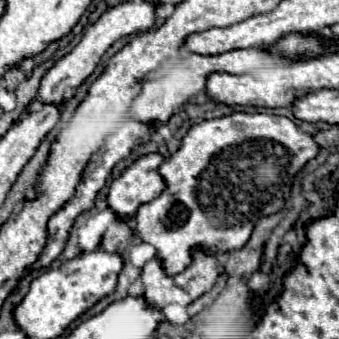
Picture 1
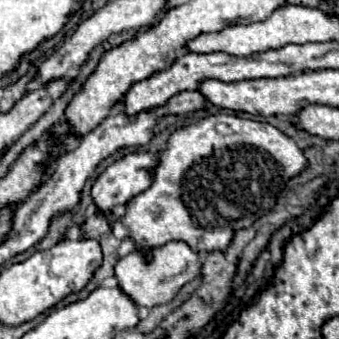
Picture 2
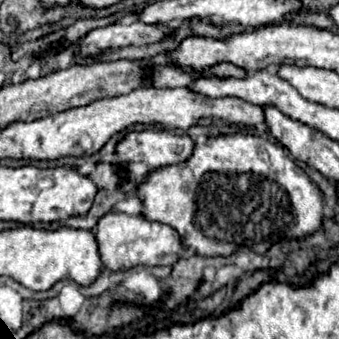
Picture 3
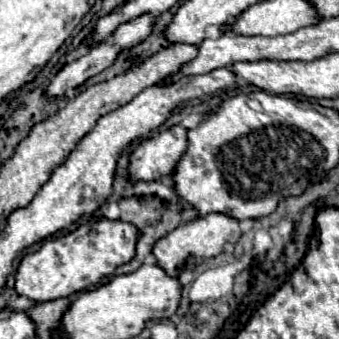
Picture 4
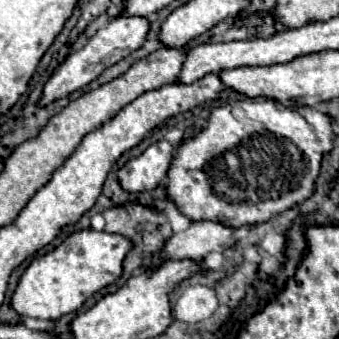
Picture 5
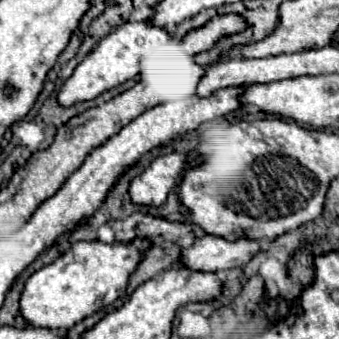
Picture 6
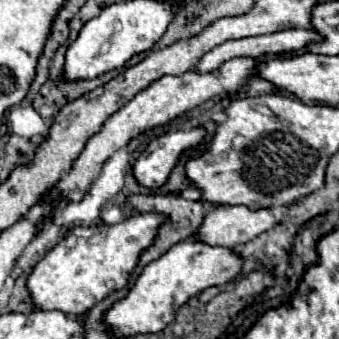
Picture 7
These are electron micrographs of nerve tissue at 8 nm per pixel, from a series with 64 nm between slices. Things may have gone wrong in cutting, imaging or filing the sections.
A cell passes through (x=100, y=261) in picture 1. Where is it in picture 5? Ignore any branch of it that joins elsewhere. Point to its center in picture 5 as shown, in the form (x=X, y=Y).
(x=56, y=285)

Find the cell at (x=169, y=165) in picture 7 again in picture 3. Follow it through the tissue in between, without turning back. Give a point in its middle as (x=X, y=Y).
(x=155, y=148)

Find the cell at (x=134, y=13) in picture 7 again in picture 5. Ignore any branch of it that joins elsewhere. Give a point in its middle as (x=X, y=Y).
(x=122, y=35)

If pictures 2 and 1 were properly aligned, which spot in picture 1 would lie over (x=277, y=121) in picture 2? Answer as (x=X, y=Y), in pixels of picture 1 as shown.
(x=294, y=108)

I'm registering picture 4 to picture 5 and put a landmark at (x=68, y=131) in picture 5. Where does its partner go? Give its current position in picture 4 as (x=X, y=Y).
(x=83, y=112)

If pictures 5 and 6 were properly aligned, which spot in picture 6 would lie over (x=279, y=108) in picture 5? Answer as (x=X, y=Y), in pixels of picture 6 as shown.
(x=285, y=130)

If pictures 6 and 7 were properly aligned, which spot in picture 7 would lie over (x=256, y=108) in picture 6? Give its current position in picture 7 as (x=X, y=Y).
(x=249, y=87)

